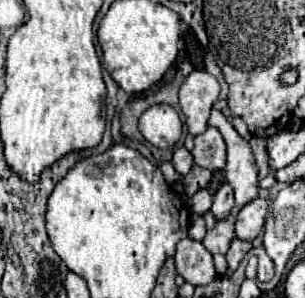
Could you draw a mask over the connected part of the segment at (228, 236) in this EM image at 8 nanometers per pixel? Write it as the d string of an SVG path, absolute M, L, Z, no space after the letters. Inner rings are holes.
M222 219L216 221L214 229L210 229L202 241L202 245L210 251L210 253L226 253L230 247L230 241L234 239L234 221L232 219Z

